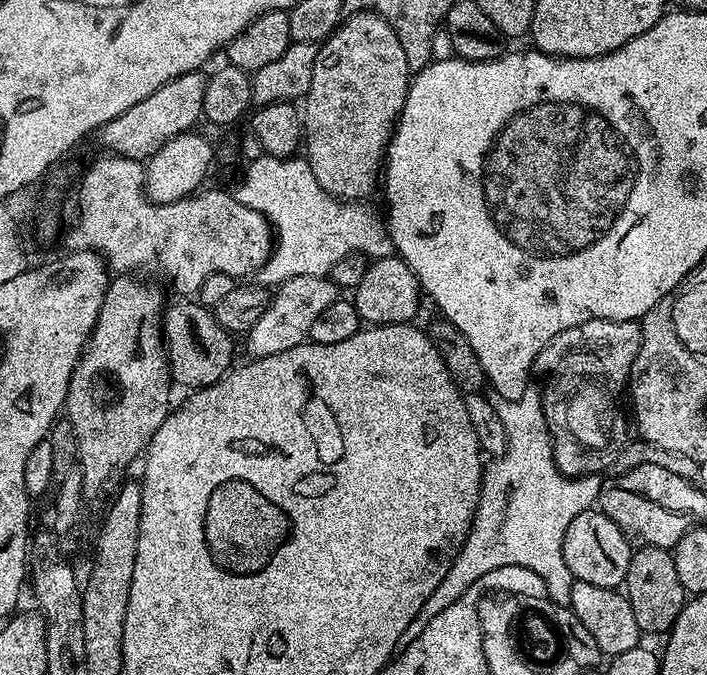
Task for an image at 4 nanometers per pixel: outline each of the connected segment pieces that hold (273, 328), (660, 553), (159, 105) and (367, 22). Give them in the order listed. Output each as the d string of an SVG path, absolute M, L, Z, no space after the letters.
M295 276L282 282L271 293L266 310L246 333L248 356L269 356L305 343L318 314L338 298L336 284L328 276Z
M637 547L630 558L623 587L634 610L634 619L638 621L640 631L644 634L667 633L686 603L684 587L682 582L678 582L678 569L674 567L671 551L666 548Z
M203 71L187 72L154 90L150 98L142 98L138 106L118 114L110 122L106 122L103 128L99 129L98 137L105 144L109 153L118 156L130 156L133 158L147 158L166 142L170 142L178 134L195 129L196 119L201 119L204 111L204 95L206 94L206 76Z
M376 12L351 13L319 45L310 90L302 100L302 148L322 190L345 202L367 201L375 188L377 191L388 141L406 100L409 83L410 69L402 44L393 28Z

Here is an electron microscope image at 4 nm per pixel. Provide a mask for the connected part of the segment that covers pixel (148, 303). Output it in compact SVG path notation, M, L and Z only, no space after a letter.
M118 274L109 279L96 325L76 363L64 399L63 411L74 426L78 471L85 497L103 494L112 475L147 449L153 434L158 426L162 426L170 411L168 395L174 389L174 381L168 367L168 349L164 347L162 327L166 299L162 293L151 292L142 281L136 279L140 278L132 274Z

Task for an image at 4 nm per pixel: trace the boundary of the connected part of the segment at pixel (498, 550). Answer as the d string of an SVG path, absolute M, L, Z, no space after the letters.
M536 394L532 395L525 395L522 400L511 400L498 395L491 397L494 410L498 418L502 418L502 426L506 430L508 441L504 447L504 453L499 458L487 461L484 477L480 483L478 506L466 542L461 546L460 553L452 559L450 570L446 570L446 578L442 578L434 594L430 594L430 598L422 602L422 610L418 610L414 622L410 622L406 630L402 630L401 645L414 642L414 638L418 638L422 630L426 630L430 618L438 618L438 614L442 614L446 606L454 606L454 602L458 602L458 598L462 598L462 594L466 594L470 586L480 584L483 576L491 577L492 572L498 570L498 566L526 566L526 570L534 570L534 574L542 578L543 591L547 599L554 601L555 604L568 605L570 602L573 579L562 554L566 530L570 522L578 518L578 514L589 511L599 501L602 480L596 474L570 477L559 472L555 459L552 457L552 436L547 418L544 416L541 397Z

